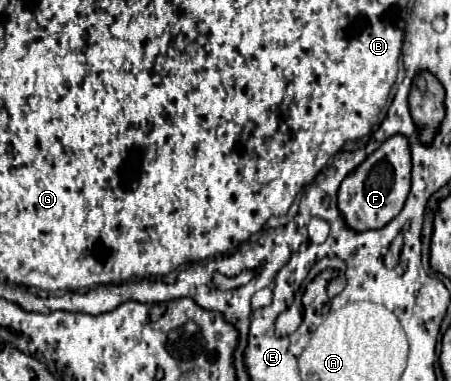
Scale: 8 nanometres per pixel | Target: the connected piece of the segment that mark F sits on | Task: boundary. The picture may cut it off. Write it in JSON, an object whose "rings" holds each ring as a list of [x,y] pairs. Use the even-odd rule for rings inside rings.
{"rings":[[[403,134],[387,138],[373,154],[369,154],[341,184],[339,210],[353,230],[383,228],[403,208],[411,186],[411,150]]]}

